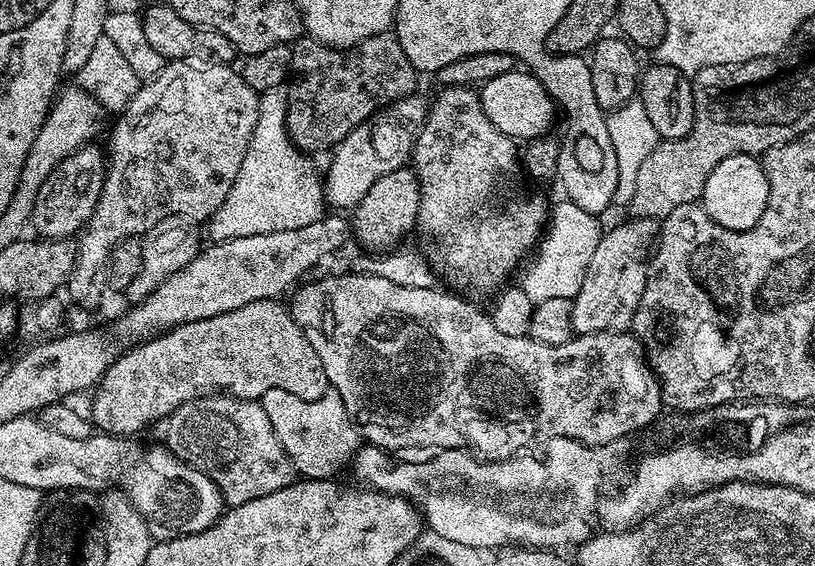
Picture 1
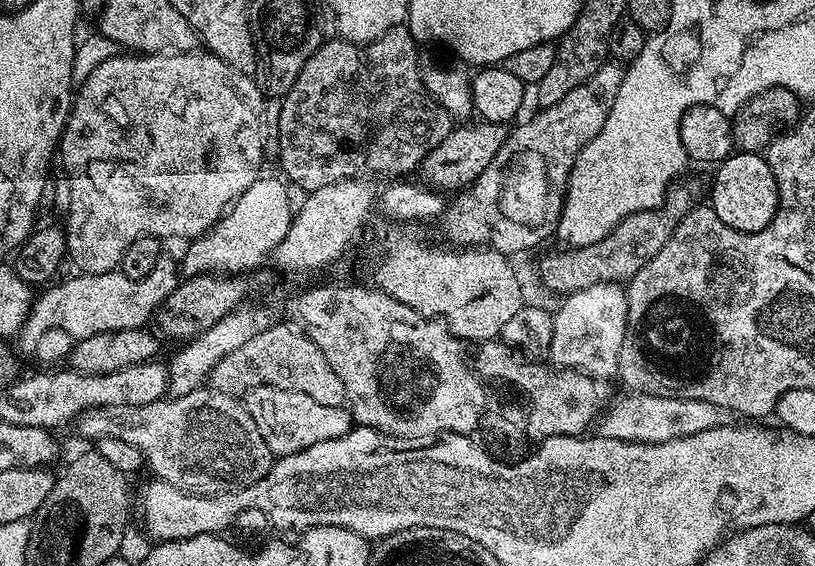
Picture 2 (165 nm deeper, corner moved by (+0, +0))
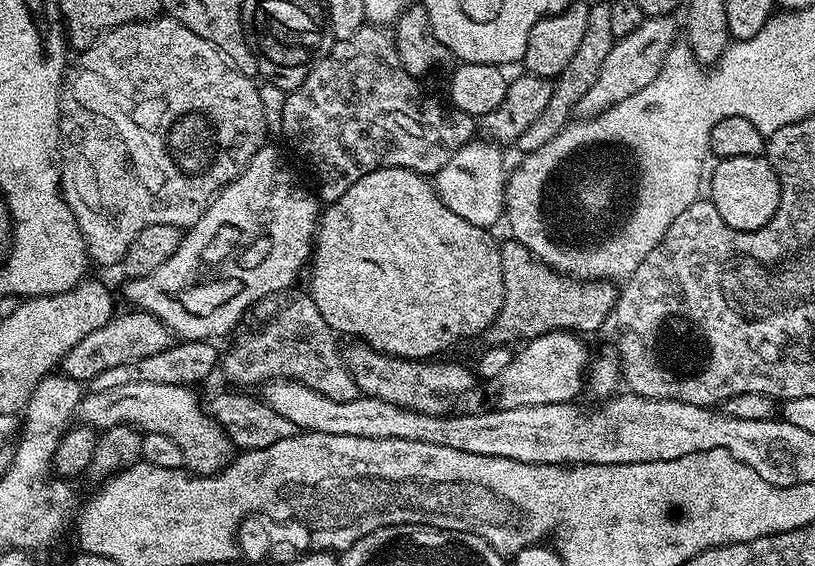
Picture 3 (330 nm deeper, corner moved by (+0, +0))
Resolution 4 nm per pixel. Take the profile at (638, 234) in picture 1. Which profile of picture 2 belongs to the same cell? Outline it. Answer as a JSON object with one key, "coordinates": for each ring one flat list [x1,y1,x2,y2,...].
{"coordinates":[[619,283,595,284,590,288,583,288,577,292,567,293,563,297,560,309,555,309,554,338,550,338,548,356,551,363,560,370,582,372,591,376,593,380,611,381,617,375,619,366,619,351,622,350,625,336,628,334,628,297,625,289]]}

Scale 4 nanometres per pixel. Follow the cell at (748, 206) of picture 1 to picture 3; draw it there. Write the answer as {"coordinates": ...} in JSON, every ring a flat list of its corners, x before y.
{"coordinates":[[747,156,717,159,715,163,716,169,713,172,711,169,706,192,715,209,722,214,722,222,726,222,726,226,733,227,736,231,744,232,756,231,766,226,766,222,774,218,780,201,780,183,776,171,767,159,764,156]]}

